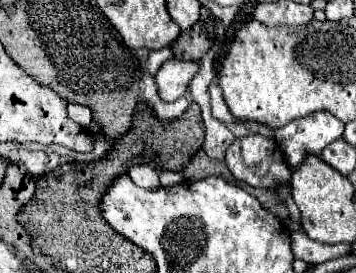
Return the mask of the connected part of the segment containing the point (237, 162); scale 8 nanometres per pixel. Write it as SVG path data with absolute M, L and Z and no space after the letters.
M259 134L235 138L227 148L225 162L237 180L255 188L273 188L279 182L289 182L291 176L277 142Z

